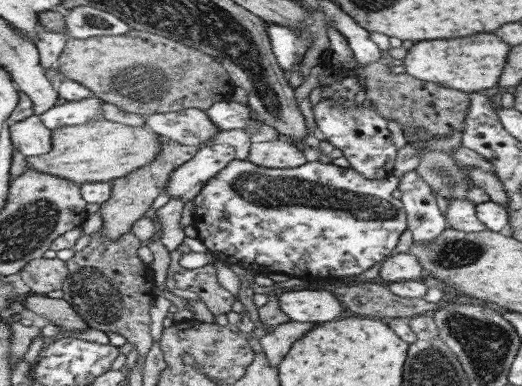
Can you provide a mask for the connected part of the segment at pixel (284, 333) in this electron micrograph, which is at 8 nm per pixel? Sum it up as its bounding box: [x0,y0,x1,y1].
[260,321,313,367]

